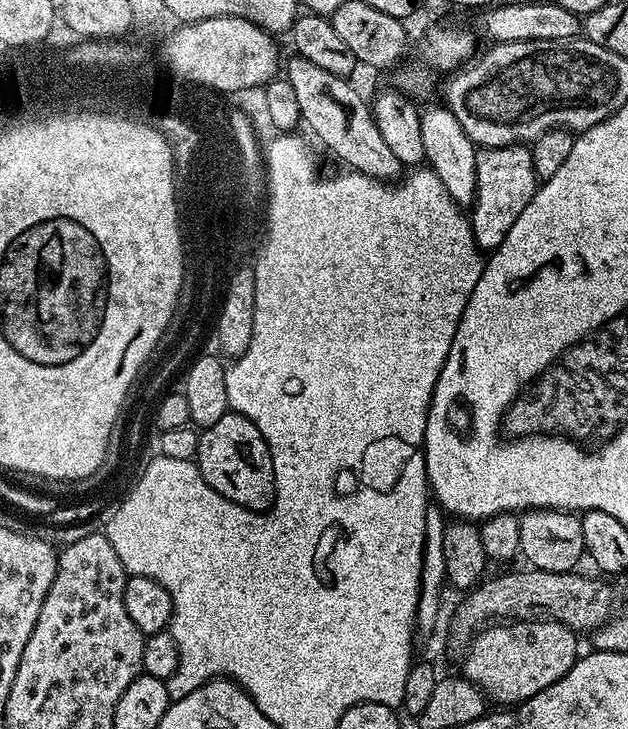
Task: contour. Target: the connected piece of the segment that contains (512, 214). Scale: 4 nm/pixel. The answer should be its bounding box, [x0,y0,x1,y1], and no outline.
[470,144,537,250]

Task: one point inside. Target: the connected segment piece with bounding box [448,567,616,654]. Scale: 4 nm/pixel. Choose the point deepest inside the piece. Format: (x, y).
(583, 603)

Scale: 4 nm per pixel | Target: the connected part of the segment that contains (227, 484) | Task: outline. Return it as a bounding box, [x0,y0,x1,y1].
[194,410,276,512]

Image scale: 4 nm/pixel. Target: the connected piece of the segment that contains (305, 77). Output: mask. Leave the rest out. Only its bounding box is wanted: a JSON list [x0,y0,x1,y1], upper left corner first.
[286,55,402,182]

